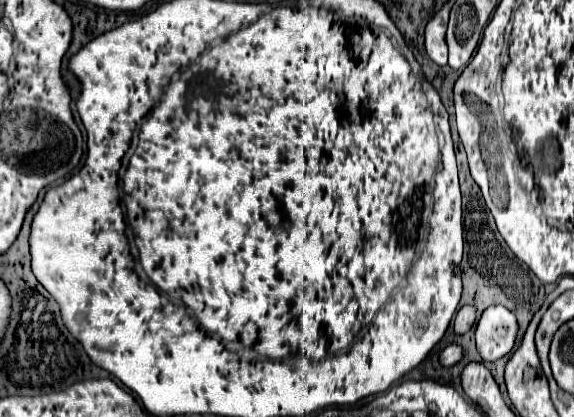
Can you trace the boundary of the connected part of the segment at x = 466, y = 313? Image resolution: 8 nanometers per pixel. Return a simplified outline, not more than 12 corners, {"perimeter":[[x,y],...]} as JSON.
{"perimeter":[[463,305],[455,315],[455,333],[467,333],[477,321],[477,309]]}

